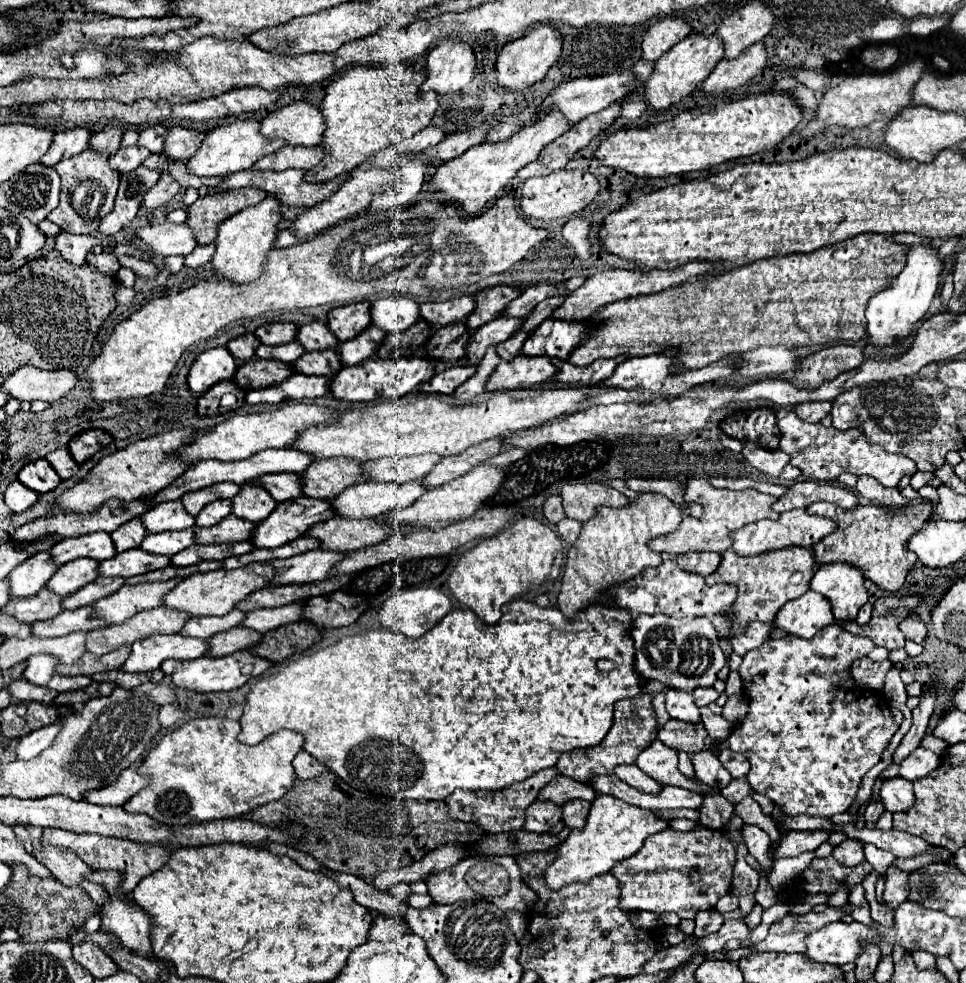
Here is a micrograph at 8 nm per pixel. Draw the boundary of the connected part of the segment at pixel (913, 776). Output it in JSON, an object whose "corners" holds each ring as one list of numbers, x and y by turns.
{"corners":[[916,748,902,764,900,764,900,776,906,780,918,780,928,776,940,766,940,756,934,752,928,752,924,748]]}

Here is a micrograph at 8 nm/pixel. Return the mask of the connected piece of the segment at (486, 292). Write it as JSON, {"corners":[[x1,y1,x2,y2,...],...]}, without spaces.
{"corners":[[492,286,492,288,480,290,476,294,476,308,468,316,466,326,470,330,476,330,482,324,494,320,496,316,500,316,506,310,506,306,516,296,520,296,520,288,516,288,516,286]]}

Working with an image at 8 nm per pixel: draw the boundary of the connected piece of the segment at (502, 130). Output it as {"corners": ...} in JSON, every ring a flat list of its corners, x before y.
{"corners":[[502,122,502,124,498,124,492,132,490,132,490,136,486,138,486,142,500,142,500,140,506,140,506,138,510,138,512,134,516,134,518,132,518,124,514,124,514,122]]}

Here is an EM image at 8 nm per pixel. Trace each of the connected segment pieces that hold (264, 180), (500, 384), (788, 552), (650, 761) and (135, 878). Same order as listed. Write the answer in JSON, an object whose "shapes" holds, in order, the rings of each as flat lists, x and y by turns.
{"shapes":[[[284,170,284,172,236,172,232,176,224,176,220,188,212,192,224,190,238,190,238,188,260,188,266,194,278,198,282,204,288,206,314,206,336,192,342,184,344,176,334,178,324,184,308,184,302,180,302,170]],[[516,356,514,360,502,360,494,374,490,376,486,390,516,390,516,388,532,388,534,382,542,382,554,378,558,368,552,364,548,356]],[[784,548,760,556,736,556,732,550,726,550,722,554,720,568,706,578,706,582,726,582,726,584,736,584,738,596,732,604,732,608,726,612,730,616,730,634,728,638,720,638,720,648,724,648,726,660,732,654,732,638,740,634,752,620,758,622,772,622,776,612,784,606,784,602,798,598,808,590,810,578,814,574,814,558,808,548]],[[658,738,638,756,636,766,642,768,648,776,652,776,654,780,658,780,662,784,690,788,690,790,696,790,696,792,700,792,700,788,704,788,706,792,716,792,716,790,704,786,702,782,688,780,678,770,678,752,674,748,668,748,666,744,660,744]],[[46,828,42,834,42,840,46,844,76,852,92,870,118,870,124,876,124,884,122,884,124,892,132,892,142,878,158,872,170,856,166,848,154,846,154,844,140,844,140,842,120,840,120,838,104,838,98,834,74,834,74,832,56,830,56,828]]]}

